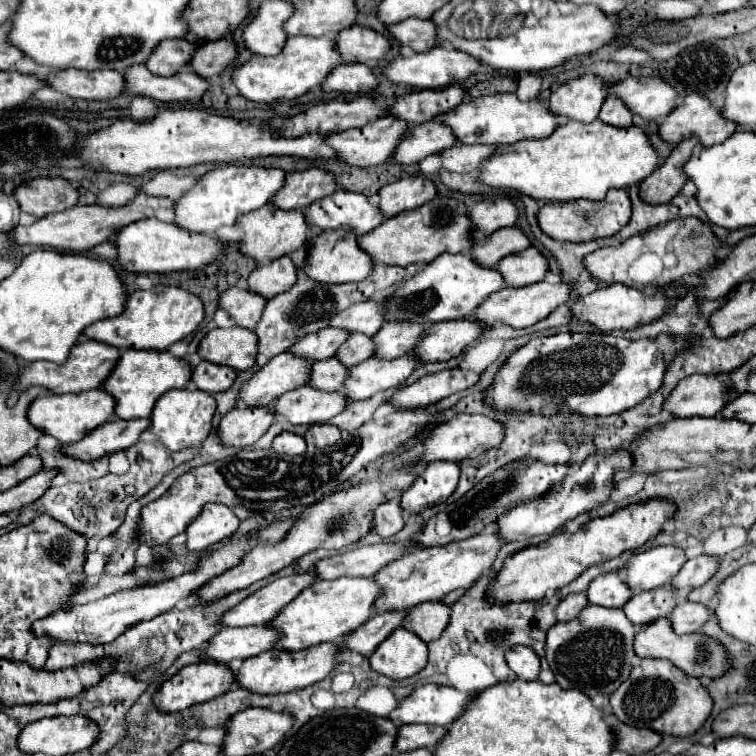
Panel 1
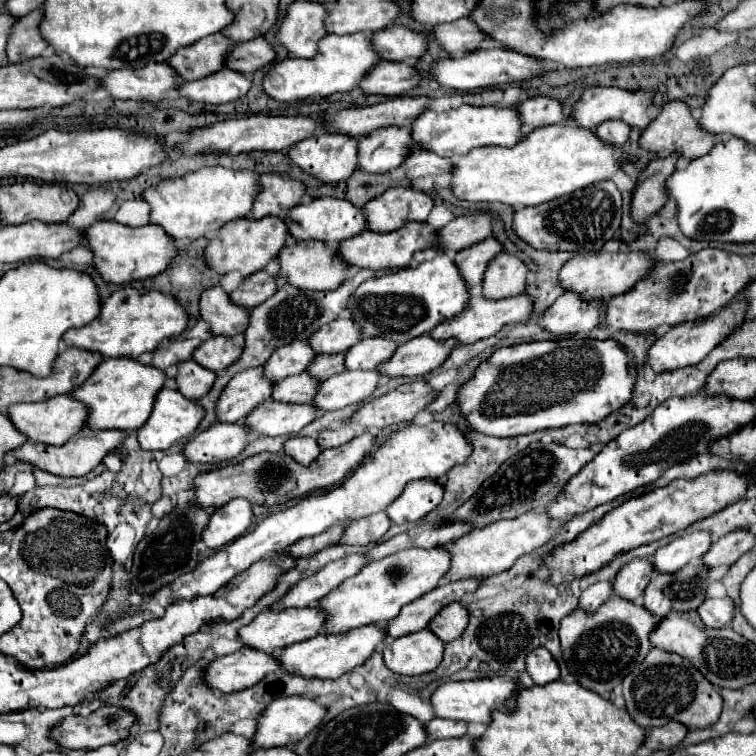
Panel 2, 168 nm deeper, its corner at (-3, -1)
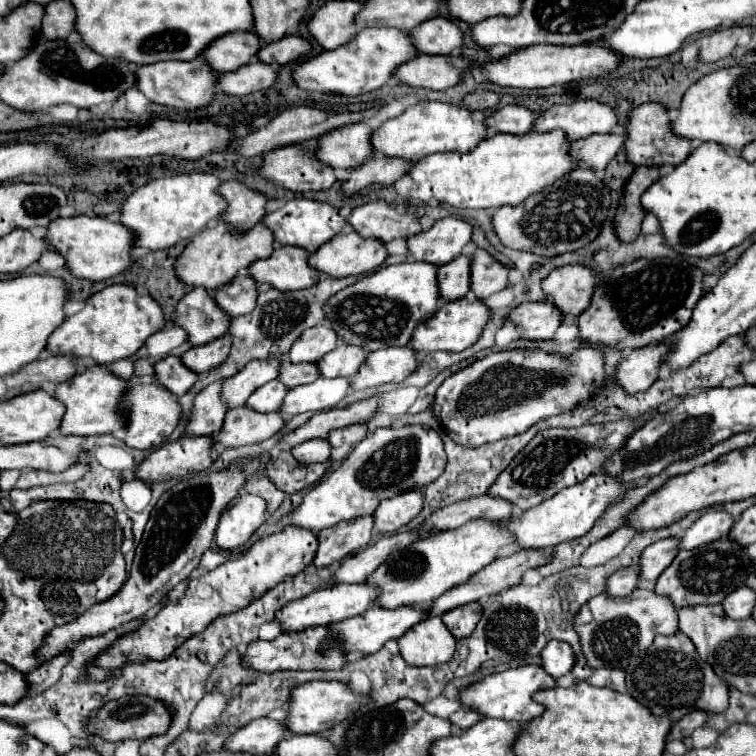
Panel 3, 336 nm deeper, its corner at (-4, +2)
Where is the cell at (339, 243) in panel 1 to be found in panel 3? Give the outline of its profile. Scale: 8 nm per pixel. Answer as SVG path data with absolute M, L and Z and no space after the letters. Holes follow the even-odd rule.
M277 246L269 258L255 260L247 266L247 274L259 284L269 284L277 290L303 290L317 282L317 270L309 268L307 252L293 246Z

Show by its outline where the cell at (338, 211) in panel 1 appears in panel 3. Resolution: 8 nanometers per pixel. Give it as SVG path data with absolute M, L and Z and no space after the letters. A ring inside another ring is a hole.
M301 198L301 200L289 200L275 212L263 216L261 224L265 224L265 228L269 228L273 232L275 242L279 242L283 246L299 246L299 248L305 248L307 252L315 252L321 244L331 240L347 222L327 202Z

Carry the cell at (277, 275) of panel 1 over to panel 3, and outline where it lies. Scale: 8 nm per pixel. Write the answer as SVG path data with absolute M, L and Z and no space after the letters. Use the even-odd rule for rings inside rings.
M239 274L229 284L215 290L213 300L231 318L241 316L241 314L249 314L257 304L255 282L247 274Z

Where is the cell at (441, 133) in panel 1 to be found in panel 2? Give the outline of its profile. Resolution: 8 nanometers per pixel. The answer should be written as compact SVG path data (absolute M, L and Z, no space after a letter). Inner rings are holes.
M384 127L360 139L358 169L368 173L388 173L398 169L406 155L418 149L420 145L412 139L410 129Z

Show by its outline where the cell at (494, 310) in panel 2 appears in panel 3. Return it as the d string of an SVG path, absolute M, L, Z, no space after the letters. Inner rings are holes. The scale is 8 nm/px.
M467 300L445 302L437 308L437 312L429 320L425 320L425 324L419 324L415 328L409 346L415 352L439 352L439 350L461 352L477 342L487 320L489 320L489 308L479 300L475 300L475 302L467 302Z

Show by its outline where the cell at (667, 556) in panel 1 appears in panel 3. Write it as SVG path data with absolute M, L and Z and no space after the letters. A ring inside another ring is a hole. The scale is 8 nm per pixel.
M707 510L683 536L681 536L681 548L691 550L701 544L727 538L729 528L733 526L733 516L725 510Z

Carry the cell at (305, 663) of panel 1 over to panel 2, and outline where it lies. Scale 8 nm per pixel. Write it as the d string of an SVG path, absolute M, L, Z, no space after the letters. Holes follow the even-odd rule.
M374 625L356 627L340 635L316 635L312 639L306 639L302 643L294 643L282 649L278 663L280 667L290 675L300 675L306 679L338 679L340 675L352 671L354 667L362 665L372 653L374 647L386 639L384 629L378 629Z

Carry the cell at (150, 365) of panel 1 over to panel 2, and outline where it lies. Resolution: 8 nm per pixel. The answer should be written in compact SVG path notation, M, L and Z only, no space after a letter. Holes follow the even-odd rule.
M104 359L90 379L72 391L72 397L90 407L88 427L132 431L148 421L154 399L166 383L166 373L152 365L142 365L136 359Z

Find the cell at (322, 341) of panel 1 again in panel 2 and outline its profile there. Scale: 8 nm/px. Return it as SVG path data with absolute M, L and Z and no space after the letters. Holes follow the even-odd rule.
M308 341L288 343L284 347L278 347L272 353L272 357L266 361L264 369L270 379L280 381L290 375L298 375L298 373L306 371L312 365L312 359L316 359L316 351L312 351L312 347L308 347Z

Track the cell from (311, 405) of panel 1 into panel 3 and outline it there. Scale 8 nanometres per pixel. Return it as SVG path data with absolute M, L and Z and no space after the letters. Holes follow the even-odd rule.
M247 406L227 410L223 426L219 432L211 434L215 446L235 448L245 444L263 442L279 432L279 428L287 422L287 416L271 412L271 414L257 414Z

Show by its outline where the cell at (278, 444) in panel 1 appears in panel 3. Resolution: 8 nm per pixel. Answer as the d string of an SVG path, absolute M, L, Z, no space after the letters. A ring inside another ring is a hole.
M307 440L291 450L301 464L317 464L331 460L331 444L327 440Z

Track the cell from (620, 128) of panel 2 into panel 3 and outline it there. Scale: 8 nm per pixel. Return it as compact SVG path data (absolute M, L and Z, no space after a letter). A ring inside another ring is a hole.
M593 134L581 140L575 140L569 148L569 154L577 160L579 166L593 168L601 172L609 160L617 154L625 140L625 134Z

